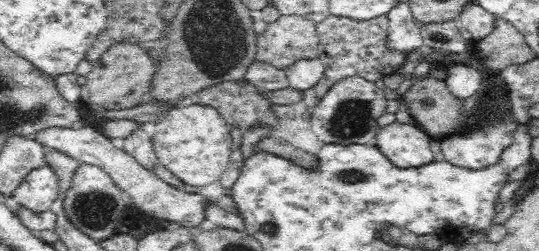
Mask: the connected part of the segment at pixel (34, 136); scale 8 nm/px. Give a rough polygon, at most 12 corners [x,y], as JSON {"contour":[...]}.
{"contour":[[46,127],[29,137],[99,167],[142,212],[196,226],[207,201],[166,183],[108,136]]}

